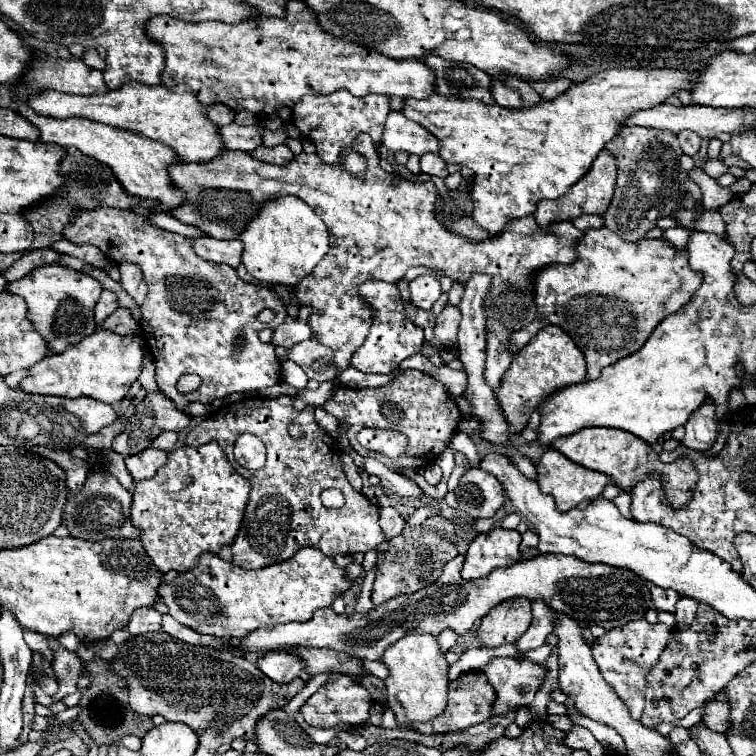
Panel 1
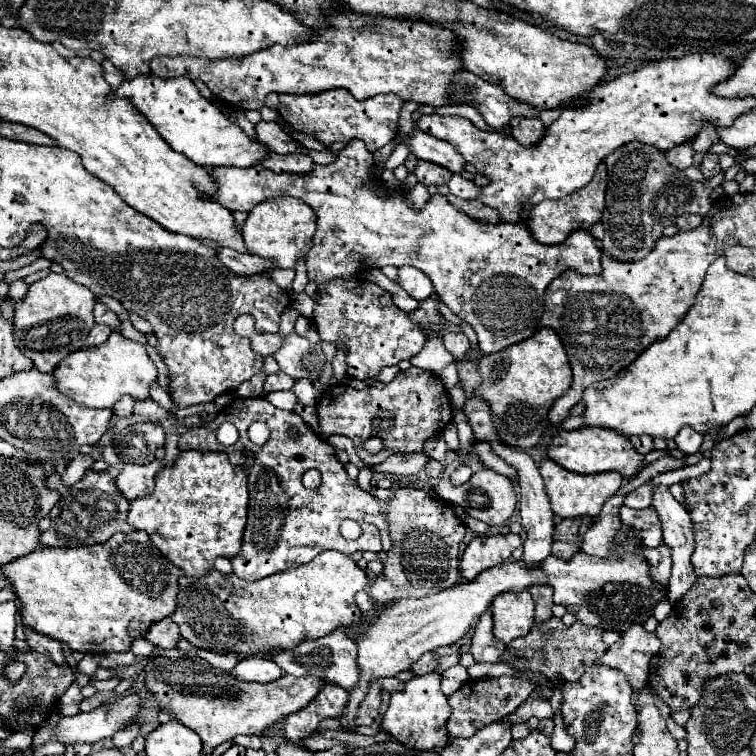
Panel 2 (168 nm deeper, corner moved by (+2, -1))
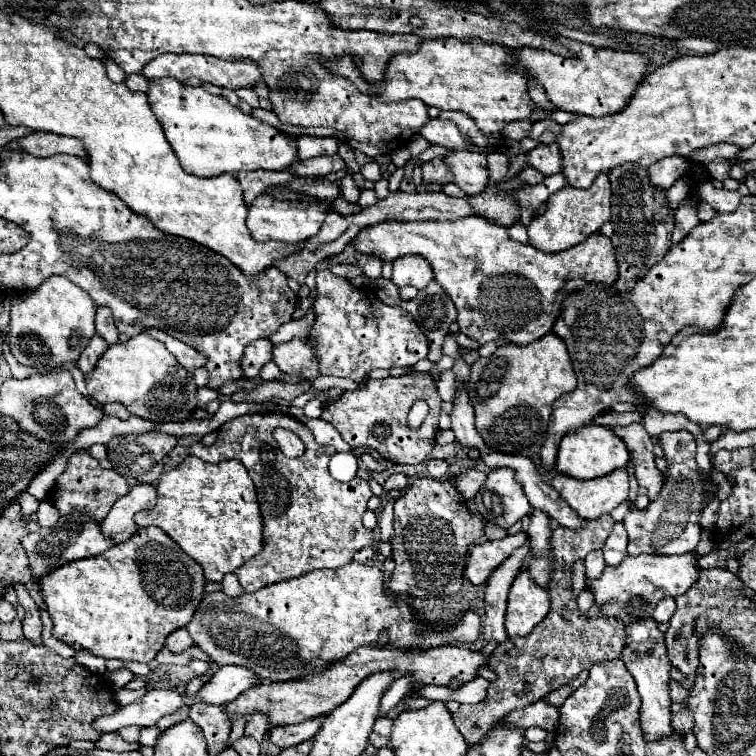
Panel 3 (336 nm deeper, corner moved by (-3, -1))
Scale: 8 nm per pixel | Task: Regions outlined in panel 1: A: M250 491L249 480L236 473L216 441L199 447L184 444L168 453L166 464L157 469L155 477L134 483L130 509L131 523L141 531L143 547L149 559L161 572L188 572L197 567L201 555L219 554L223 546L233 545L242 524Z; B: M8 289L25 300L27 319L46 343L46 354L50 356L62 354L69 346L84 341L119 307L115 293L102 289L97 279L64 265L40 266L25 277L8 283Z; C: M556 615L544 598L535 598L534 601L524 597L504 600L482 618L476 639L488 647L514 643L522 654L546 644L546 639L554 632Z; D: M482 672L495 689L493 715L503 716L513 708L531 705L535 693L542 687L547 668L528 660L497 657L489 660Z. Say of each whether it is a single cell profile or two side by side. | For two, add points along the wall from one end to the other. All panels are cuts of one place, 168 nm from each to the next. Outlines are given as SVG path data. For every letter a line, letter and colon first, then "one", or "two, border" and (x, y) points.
A: one
B: two, border (102, 289), (93, 308), (93, 319), (99, 327)
C: two, border (532, 601), (531, 621), (526, 630), (514, 643)
D: one

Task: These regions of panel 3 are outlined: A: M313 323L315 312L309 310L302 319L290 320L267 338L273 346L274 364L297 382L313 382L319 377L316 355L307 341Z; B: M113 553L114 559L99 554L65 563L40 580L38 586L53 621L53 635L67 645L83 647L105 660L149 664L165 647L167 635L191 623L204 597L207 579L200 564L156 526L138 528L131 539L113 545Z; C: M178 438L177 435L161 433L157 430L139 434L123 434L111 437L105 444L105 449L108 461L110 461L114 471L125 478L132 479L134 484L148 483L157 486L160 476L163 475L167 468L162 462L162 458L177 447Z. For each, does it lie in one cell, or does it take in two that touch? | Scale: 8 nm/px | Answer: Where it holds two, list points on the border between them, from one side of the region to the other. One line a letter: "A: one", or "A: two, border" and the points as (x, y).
A: two, border (306, 339), (295, 337), (273, 346)
B: one
C: one

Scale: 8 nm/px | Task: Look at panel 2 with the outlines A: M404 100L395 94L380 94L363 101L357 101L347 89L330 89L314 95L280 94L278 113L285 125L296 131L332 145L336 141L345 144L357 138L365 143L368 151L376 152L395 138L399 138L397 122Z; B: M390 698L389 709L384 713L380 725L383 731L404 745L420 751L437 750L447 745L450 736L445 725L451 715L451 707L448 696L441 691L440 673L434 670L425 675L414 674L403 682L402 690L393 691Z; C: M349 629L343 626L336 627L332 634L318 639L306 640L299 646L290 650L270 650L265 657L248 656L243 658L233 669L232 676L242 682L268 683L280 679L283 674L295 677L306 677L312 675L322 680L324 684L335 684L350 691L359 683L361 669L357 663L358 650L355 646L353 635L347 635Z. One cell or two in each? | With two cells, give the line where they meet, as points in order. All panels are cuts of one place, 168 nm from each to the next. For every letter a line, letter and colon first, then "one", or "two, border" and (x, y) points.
A: one
B: one
C: two, border (265, 657), (272, 660), (284, 673)

